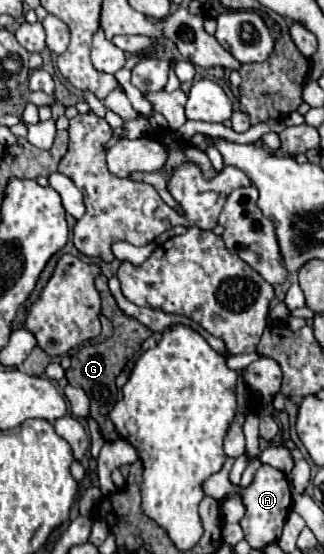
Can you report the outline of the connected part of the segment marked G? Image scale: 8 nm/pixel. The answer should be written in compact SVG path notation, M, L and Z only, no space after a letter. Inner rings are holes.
M98 276L96 278L96 290L100 292L102 296L102 314L108 316L114 324L114 336L108 338L106 342L102 344L84 344L78 352L72 354L72 366L70 370L66 372L66 378L72 386L78 386L82 388L88 398L90 398L90 410L92 410L92 418L100 424L100 428L108 426L108 412L114 408L114 404L118 402L118 388L116 388L116 376L124 370L128 358L134 356L134 352L138 350L138 346L152 334L142 322L138 322L136 318L130 318L126 316L118 304L114 302L114 296L110 294L108 290L108 280L106 276ZM136 346L136 350L134 350Z

